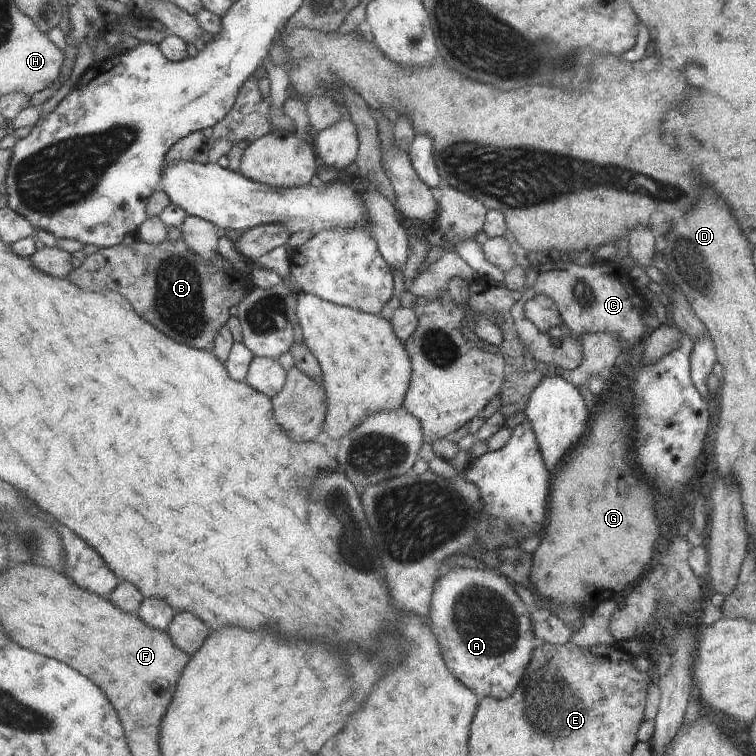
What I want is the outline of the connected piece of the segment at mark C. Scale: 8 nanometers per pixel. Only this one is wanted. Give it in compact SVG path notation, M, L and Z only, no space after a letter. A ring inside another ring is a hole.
M548 258L544 265L535 266L537 277L533 286L521 292L520 298L512 304L509 313L512 320L513 335L520 347L527 348L535 360L549 368L572 369L581 362L581 346L578 337L590 334L611 334L619 342L620 357L628 361L628 352L635 343L643 343L649 333L642 320L644 312L649 311L647 301L641 296L627 274L627 268L613 261L594 261L587 266L564 263ZM533 296L549 298L559 315L560 325L540 331L527 320L523 310L524 302Z

